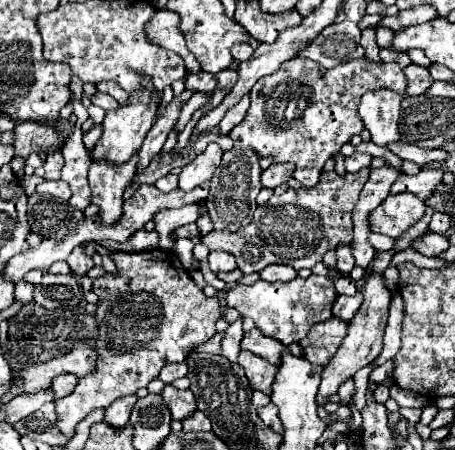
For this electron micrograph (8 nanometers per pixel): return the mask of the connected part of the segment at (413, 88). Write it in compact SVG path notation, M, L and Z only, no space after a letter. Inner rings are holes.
M409 65L403 73L407 77L407 89L405 89L407 95L423 95L433 83L433 79L429 75L429 69L425 69L425 67Z

